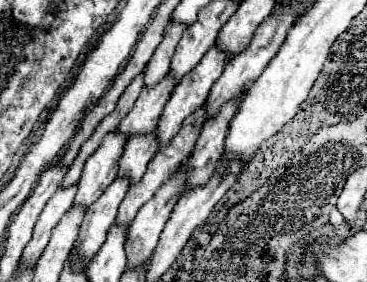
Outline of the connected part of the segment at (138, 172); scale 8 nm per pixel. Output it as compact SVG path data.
M148 133L148 137L134 137L134 141L126 143L124 155L118 163L118 175L128 175L132 183L138 183L156 151L158 141L154 141L154 133Z

